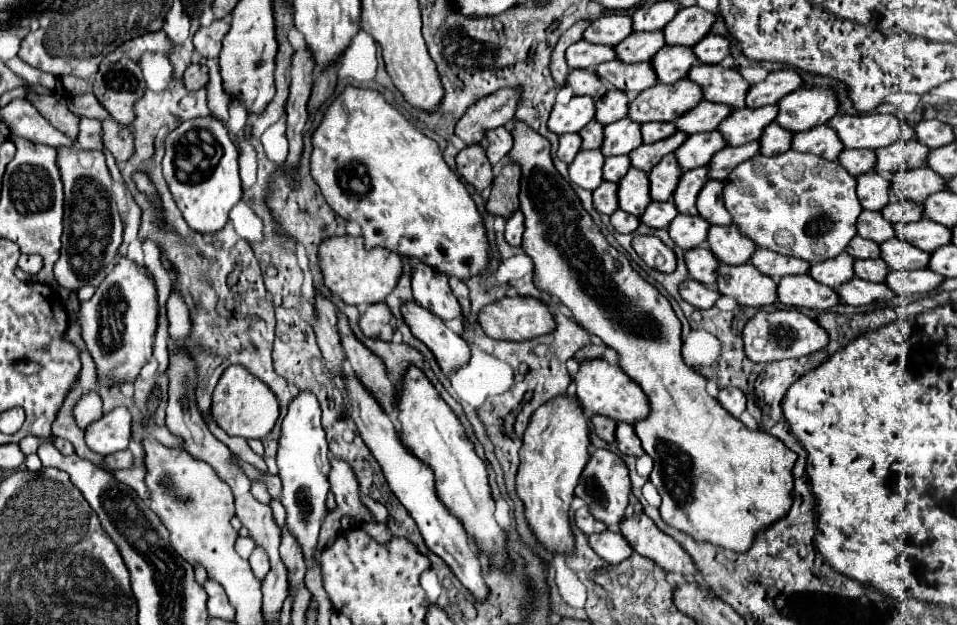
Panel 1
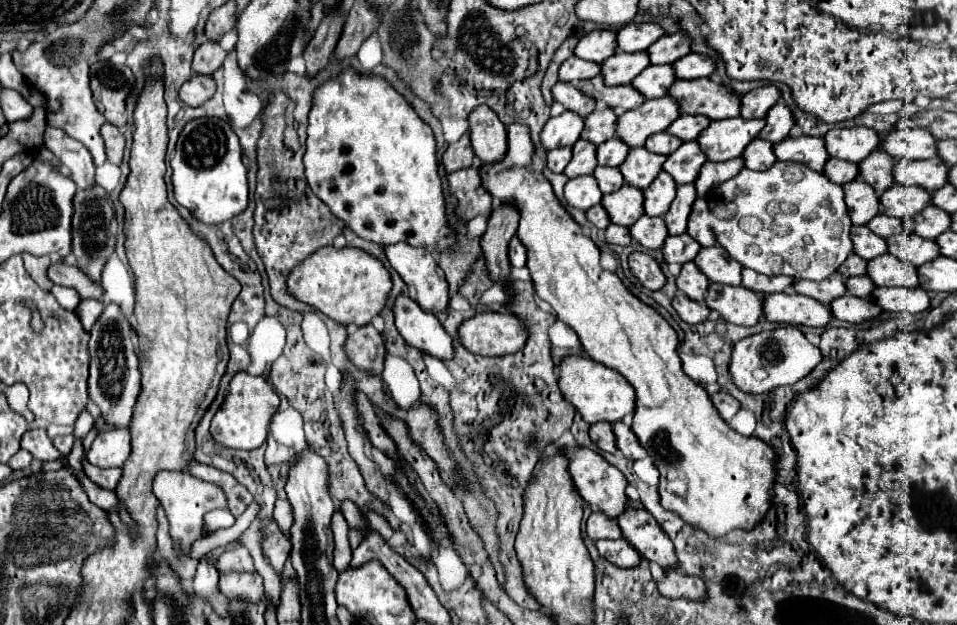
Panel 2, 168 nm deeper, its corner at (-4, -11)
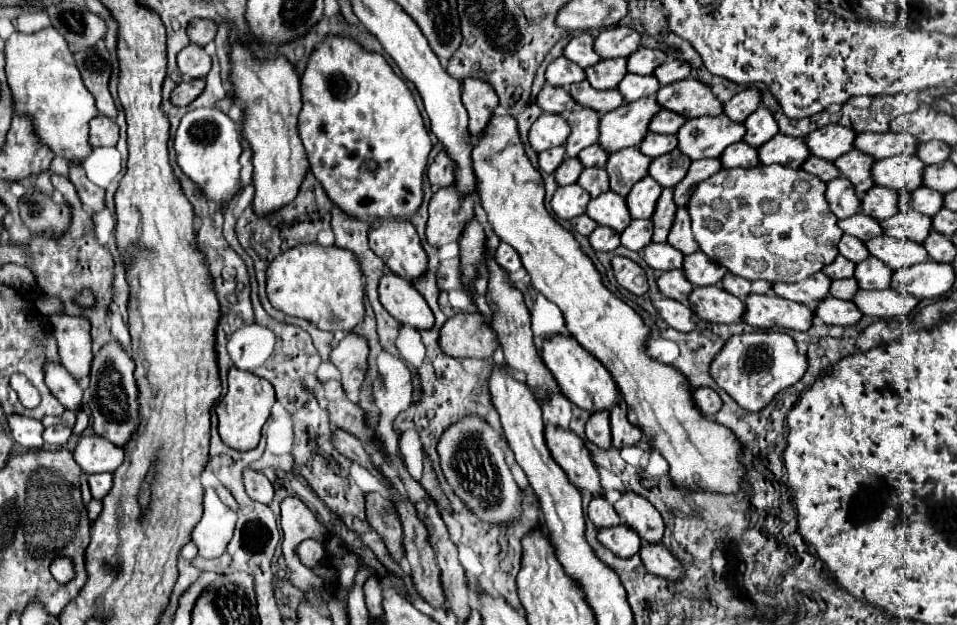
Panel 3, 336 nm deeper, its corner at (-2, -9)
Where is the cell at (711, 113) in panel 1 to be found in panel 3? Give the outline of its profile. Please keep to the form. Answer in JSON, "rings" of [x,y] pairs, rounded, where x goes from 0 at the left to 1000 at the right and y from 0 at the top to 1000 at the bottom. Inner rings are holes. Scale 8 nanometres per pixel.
{"rings":[[[689,176],[689,182],[684,182],[684,189],[680,189],[678,195],[678,211],[687,211],[687,214],[707,214],[707,208],[714,202],[716,189],[712,182],[705,182],[701,176]]]}

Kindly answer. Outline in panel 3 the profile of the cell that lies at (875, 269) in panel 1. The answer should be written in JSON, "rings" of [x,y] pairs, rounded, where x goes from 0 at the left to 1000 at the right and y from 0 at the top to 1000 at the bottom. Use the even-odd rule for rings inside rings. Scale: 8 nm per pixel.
{"rings":[[[883,445],[883,448],[870,448],[866,470],[870,477],[877,477],[877,480],[891,480],[891,474],[893,474],[896,464],[898,461],[896,461],[893,445]]]}

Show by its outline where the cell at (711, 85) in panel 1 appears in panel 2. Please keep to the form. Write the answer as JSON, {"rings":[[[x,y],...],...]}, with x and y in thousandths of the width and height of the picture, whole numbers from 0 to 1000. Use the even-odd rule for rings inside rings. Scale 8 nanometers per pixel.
{"rings":[[[743,125],[705,128],[699,154],[710,160],[714,182],[735,182],[743,192],[770,189],[774,182],[774,157]]]}

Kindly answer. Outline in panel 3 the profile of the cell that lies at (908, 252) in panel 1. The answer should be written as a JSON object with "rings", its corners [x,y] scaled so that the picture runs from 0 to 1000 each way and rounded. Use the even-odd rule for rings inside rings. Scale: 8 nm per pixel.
{"rings":[[[912,410],[898,419],[893,426],[893,438],[891,438],[898,461],[902,461],[902,464],[925,464],[931,454],[931,442],[933,442],[931,429]]]}

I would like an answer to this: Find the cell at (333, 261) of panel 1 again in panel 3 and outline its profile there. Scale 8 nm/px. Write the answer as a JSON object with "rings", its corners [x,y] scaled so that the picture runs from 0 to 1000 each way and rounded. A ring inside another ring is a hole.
{"rings":[[[331,387],[308,394],[308,397],[292,406],[292,413],[287,413],[287,419],[283,419],[283,426],[279,426],[279,477],[281,477],[283,490],[289,493],[292,499],[317,509],[317,512],[329,518],[333,528],[342,528],[342,531],[361,531],[363,534],[381,506],[379,448],[377,448],[375,419],[371,416],[371,410],[365,400],[356,400],[352,394],[340,397]]]}

